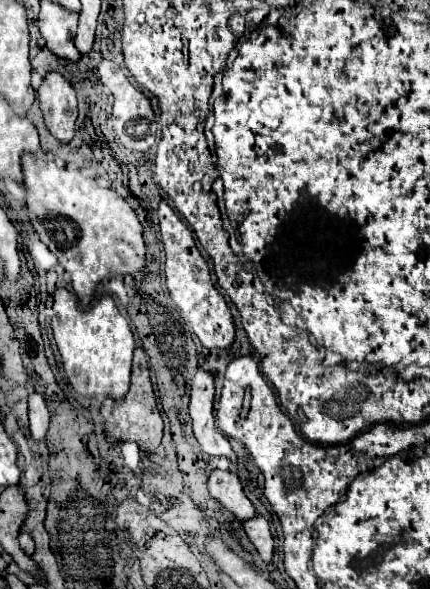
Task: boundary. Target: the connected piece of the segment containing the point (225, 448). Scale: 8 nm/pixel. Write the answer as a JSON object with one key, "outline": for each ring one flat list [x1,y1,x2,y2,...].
{"outline":[[197,368,195,376,189,382,191,388,191,402,189,402,189,414,193,420,193,434,197,442,201,444,203,452,213,456,227,456,231,462,235,462,235,452,229,444,229,440,219,432,213,416,213,376,205,372,203,368]]}

